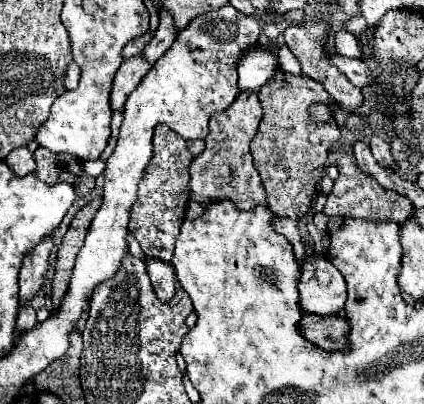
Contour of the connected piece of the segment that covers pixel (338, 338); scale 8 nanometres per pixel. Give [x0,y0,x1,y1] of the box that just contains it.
[300,314,350,352]

